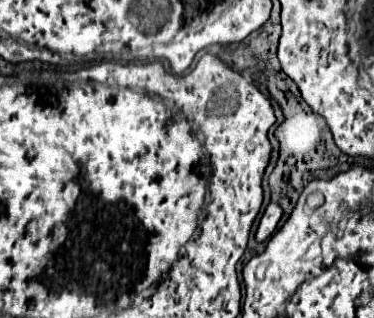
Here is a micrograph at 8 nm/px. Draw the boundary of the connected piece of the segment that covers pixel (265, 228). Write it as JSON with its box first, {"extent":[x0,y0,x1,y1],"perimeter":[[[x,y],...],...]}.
{"extent":[256,203,282,241],"perimeter":[[[270,203],[264,211],[264,215],[260,217],[258,221],[258,229],[256,229],[256,241],[262,241],[262,239],[268,239],[274,231],[276,231],[276,225],[282,217],[282,209],[278,203]]]}

